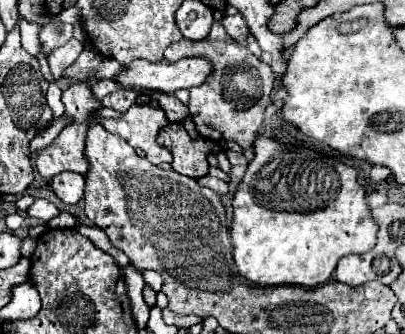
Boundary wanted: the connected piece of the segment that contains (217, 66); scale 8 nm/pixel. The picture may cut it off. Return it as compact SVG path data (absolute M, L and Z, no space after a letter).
M220 22L212 24L208 38L200 42L184 38L182 42L168 46L164 52L164 58L170 62L178 62L186 56L204 56L212 64L210 78L206 78L202 86L190 90L188 100L188 110L200 136L214 142L234 140L242 150L250 150L256 140L256 134L262 128L264 112L270 106L270 94L274 88L272 68L254 54L250 54L250 50L246 50L244 46L238 46L238 42L234 42L226 34Z

